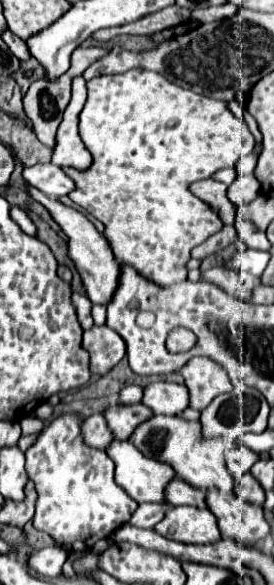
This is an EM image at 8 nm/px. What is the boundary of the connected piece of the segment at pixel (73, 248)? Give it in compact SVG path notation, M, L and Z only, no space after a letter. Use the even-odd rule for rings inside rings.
M30 187L30 195L52 213L56 223L68 235L68 257L72 259L76 271L80 273L80 277L86 285L86 295L90 297L90 301L96 305L108 305L112 301L112 293L116 293L116 285L120 281L122 267L120 267L120 261L116 259L116 255L112 253L112 247L106 241L106 237L102 233L98 233L98 229L76 209L70 209L56 199L48 199L44 193L40 193L34 187Z

